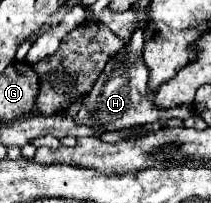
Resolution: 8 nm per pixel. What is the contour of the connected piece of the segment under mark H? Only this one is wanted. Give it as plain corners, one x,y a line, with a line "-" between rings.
137,29
131,35
129,45
125,47
125,55
121,55
121,59
117,59
117,63
107,63
103,73
97,77
95,85
91,87
91,91
87,95
83,95
81,107
75,115
77,125
97,127
97,129
105,129
105,131
121,131
127,127
131,129
131,127
139,127
139,125
161,121
161,119
163,121
171,119
171,117
187,119
187,117
195,115
193,107
188,104
168,109
159,109
153,105
149,89
147,89
149,71
145,71
145,63
141,63
141,47
145,47
143,31

